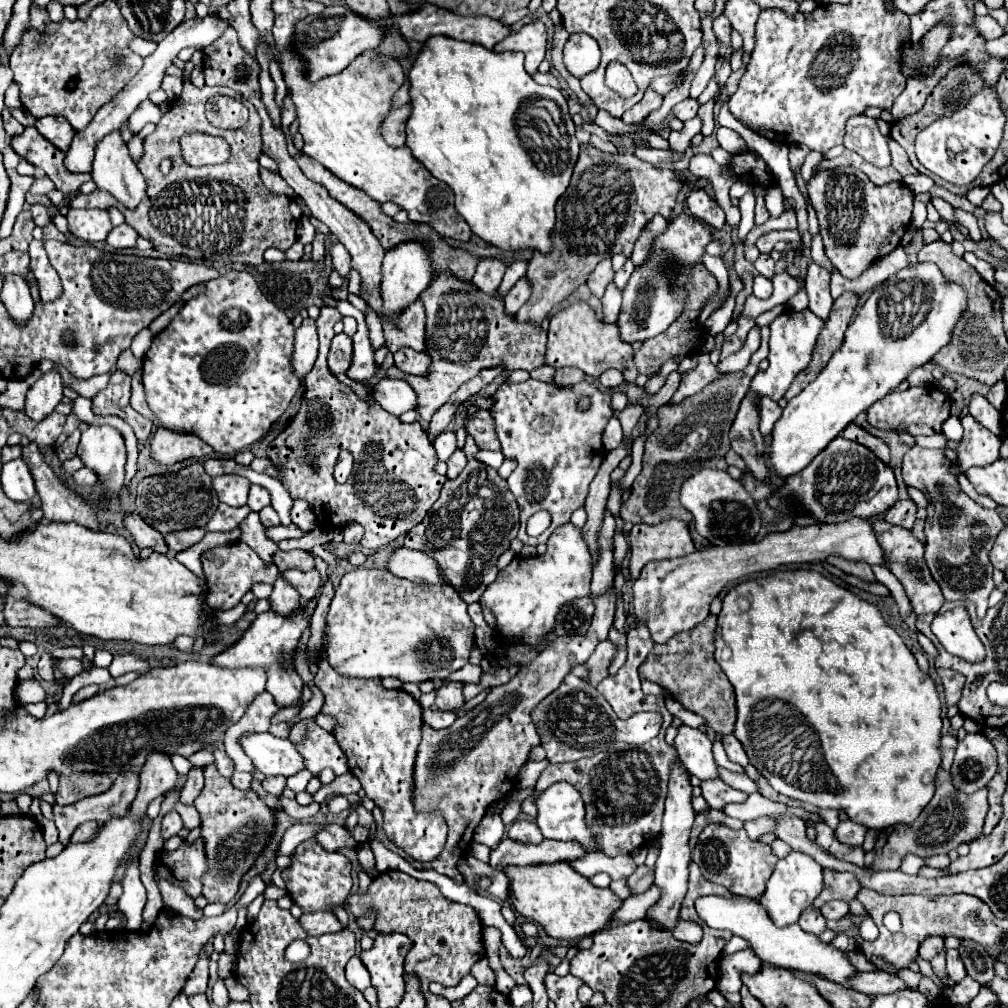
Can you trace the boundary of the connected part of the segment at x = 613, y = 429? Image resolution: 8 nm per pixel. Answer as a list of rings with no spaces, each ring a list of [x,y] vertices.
[[[612,418],[608,422],[602,440],[604,440],[604,448],[606,450],[614,450],[614,448],[620,446],[620,442],[622,442],[622,426],[620,426],[620,422],[616,418]]]

